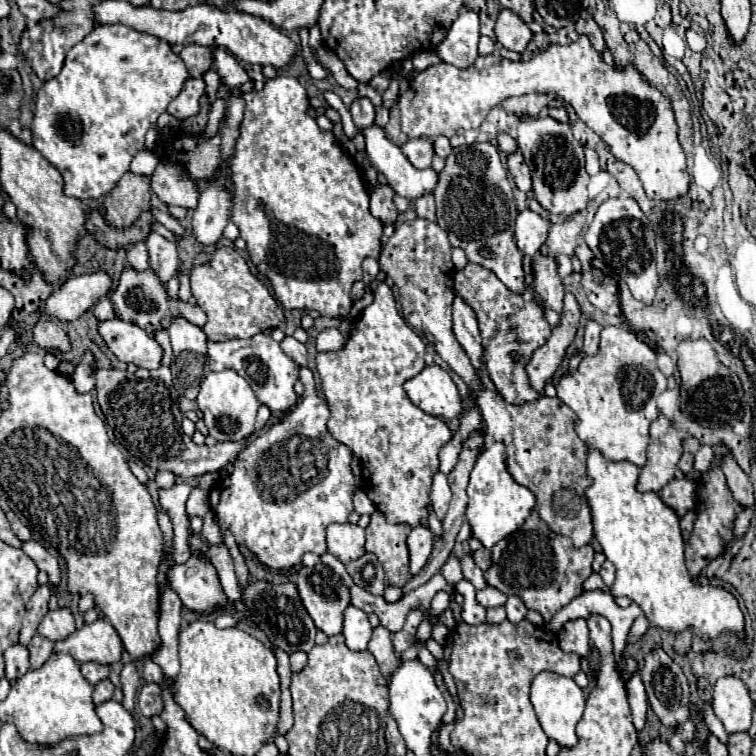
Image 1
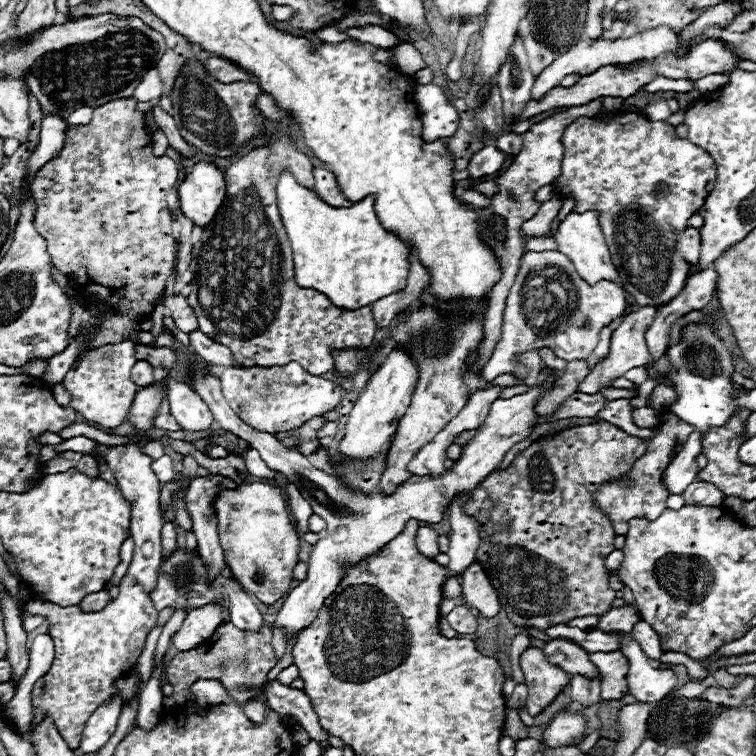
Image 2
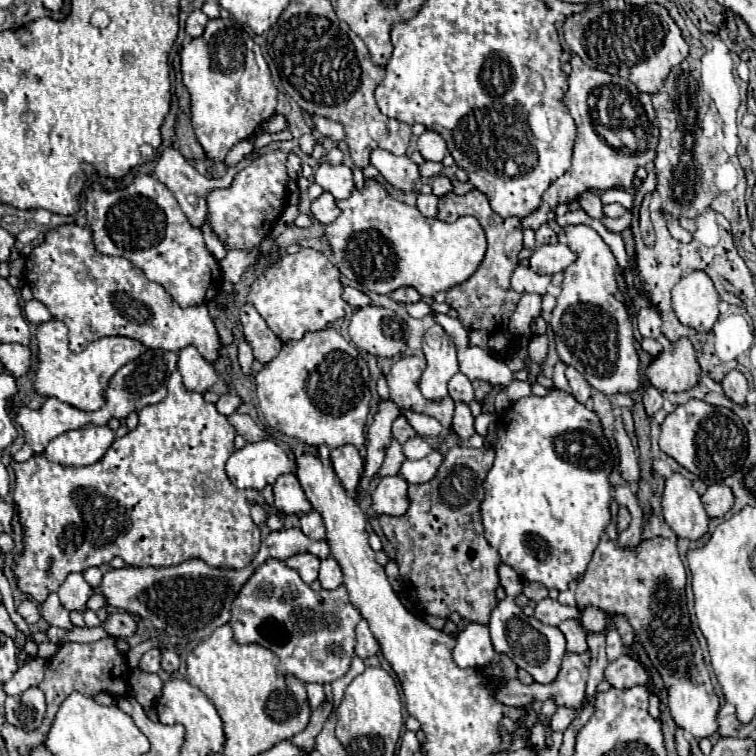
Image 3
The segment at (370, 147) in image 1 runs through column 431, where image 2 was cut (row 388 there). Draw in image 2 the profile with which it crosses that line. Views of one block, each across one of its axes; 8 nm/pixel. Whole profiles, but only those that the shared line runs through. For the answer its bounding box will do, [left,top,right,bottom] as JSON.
[166,376,214,432]

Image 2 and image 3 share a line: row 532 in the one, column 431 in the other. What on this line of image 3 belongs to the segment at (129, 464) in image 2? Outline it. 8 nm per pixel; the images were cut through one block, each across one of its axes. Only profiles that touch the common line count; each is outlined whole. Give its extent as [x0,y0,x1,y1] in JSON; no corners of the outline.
[418,130,448,162]

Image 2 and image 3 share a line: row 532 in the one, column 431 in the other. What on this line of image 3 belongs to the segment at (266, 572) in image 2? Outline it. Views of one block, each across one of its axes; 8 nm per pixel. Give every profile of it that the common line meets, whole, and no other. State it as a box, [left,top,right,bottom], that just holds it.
[326,180,486,296]

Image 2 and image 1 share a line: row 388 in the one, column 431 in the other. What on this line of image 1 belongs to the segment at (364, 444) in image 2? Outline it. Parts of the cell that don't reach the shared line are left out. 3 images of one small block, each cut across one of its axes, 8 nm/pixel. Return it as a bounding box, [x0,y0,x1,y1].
[404,364,462,420]

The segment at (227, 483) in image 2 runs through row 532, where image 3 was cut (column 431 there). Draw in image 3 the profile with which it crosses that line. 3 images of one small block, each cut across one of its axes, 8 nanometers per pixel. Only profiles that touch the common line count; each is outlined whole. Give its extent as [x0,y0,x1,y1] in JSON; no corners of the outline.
[418,194,438,218]

